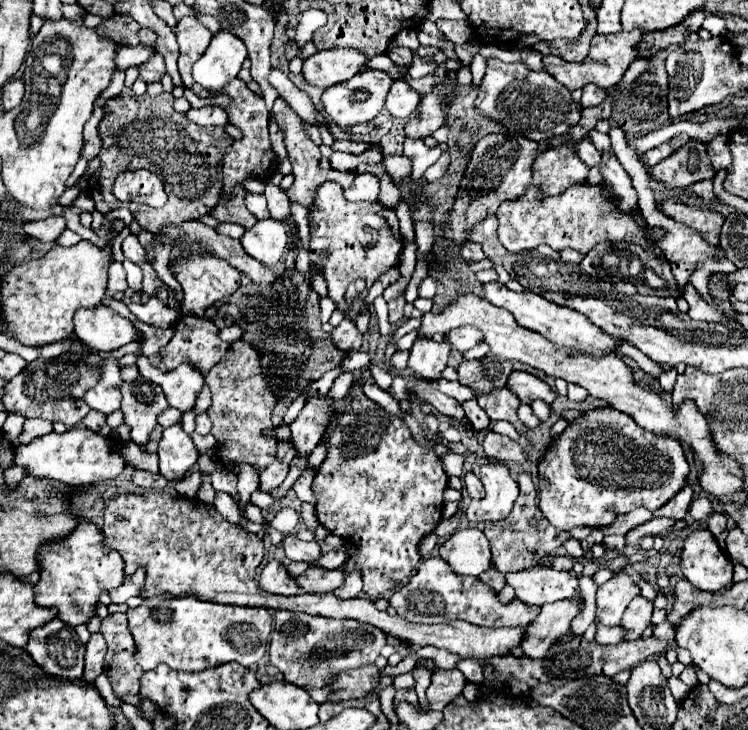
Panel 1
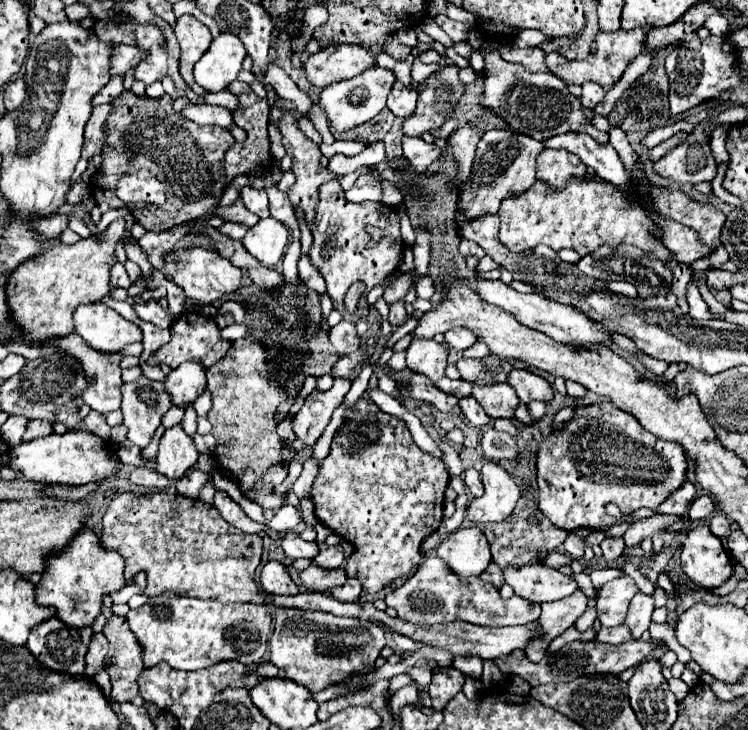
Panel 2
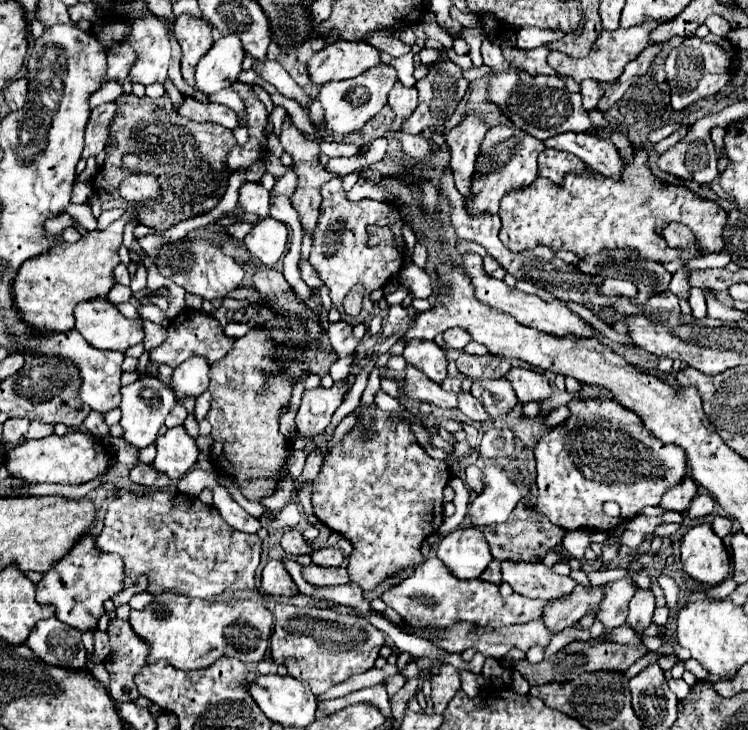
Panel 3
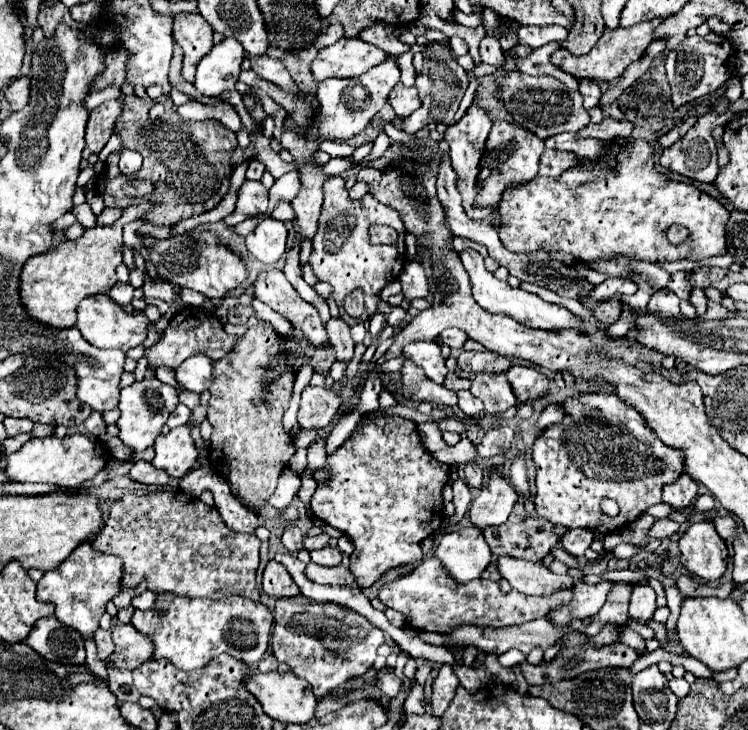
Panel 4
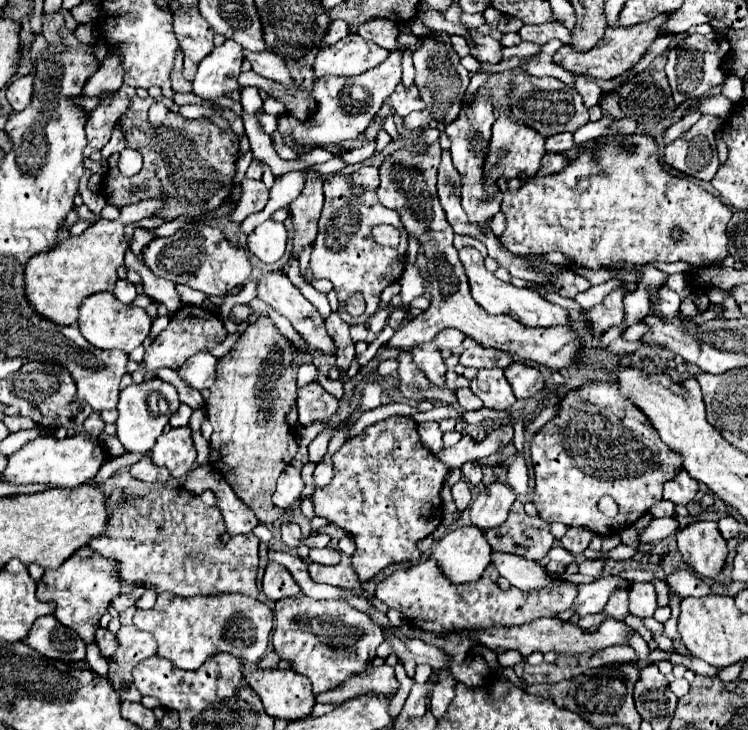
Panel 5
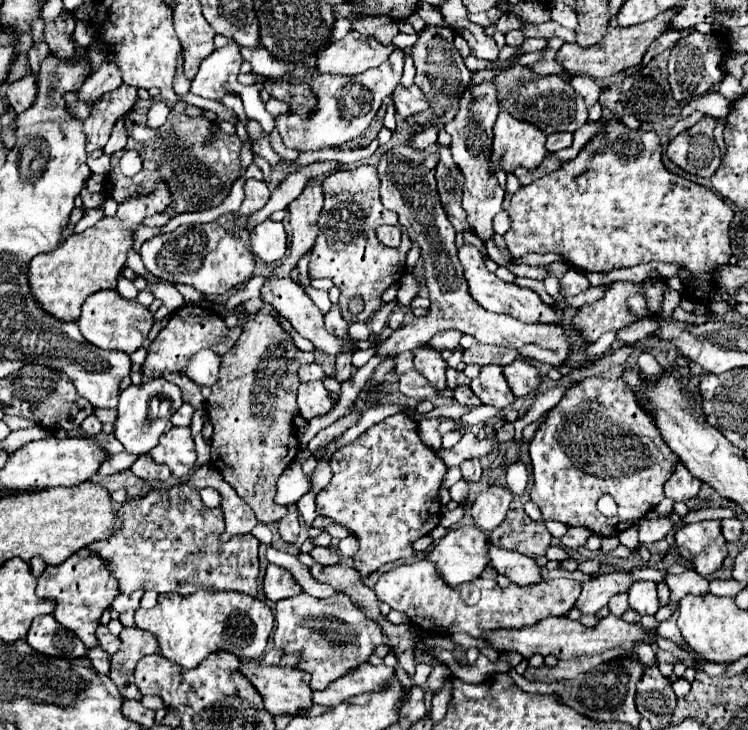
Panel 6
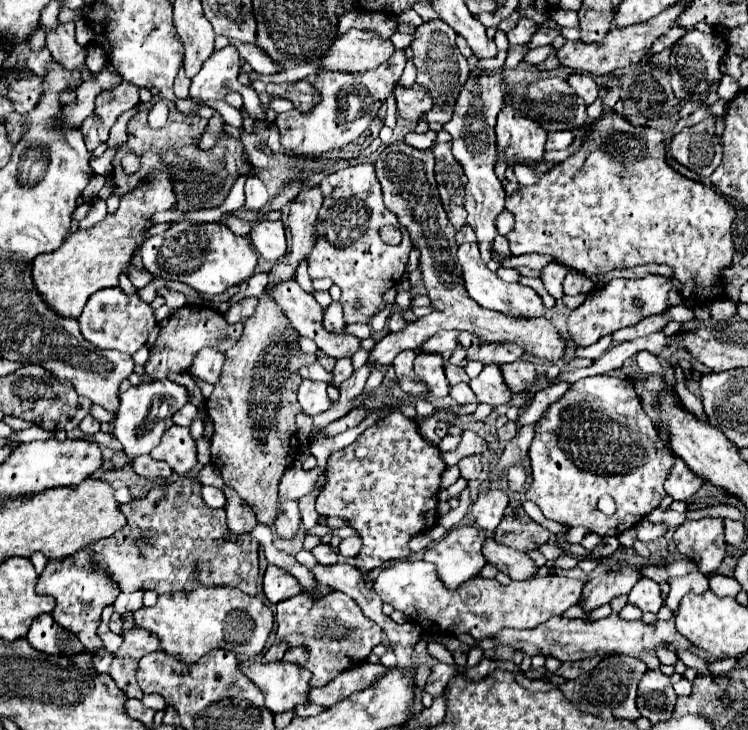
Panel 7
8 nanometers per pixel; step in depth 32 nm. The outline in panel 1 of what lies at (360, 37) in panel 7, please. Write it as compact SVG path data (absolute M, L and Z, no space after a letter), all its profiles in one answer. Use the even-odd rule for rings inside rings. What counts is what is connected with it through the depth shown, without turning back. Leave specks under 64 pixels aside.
M352 48L322 50L304 60L302 76L312 86L330 88L332 84L340 84L362 72L364 62L368 62L368 56Z

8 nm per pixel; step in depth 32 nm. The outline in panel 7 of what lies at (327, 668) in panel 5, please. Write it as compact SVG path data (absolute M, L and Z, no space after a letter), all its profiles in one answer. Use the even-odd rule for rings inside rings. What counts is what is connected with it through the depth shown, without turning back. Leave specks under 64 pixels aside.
M302 592L294 598L282 600L276 604L276 624L278 644L284 642L288 648L302 646L306 650L308 660L302 668L312 672L312 688L322 688L344 670L364 662L372 648L382 642L382 628L366 618L360 606L344 592L332 592L320 600L314 600ZM318 640L322 644L318 644Z

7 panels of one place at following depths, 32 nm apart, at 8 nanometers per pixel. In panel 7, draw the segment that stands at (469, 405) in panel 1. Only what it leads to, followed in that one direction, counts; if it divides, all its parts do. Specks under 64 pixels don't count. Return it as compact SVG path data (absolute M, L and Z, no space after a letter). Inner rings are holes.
M456 384L450 388L450 396L458 402L458 404L470 404L470 402L478 402L474 392L470 390L468 384Z

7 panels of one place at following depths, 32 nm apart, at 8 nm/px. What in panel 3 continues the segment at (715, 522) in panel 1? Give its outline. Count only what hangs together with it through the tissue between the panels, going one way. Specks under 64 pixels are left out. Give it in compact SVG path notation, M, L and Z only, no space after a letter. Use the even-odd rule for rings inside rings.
M714 516L712 520L712 530L720 536L720 538L726 538L732 534L732 520L726 518L726 516Z

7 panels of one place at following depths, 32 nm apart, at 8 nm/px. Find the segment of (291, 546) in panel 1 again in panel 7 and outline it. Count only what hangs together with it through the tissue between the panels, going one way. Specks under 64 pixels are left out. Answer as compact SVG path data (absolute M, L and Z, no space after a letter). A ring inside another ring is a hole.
M288 500L284 504L280 504L280 508L284 510L282 516L276 518L276 530L282 538L294 538L296 532L300 530L300 508L298 508L298 500Z

